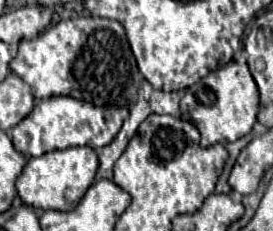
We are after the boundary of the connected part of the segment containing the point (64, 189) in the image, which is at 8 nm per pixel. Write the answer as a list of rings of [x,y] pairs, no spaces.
[[[65,148],[65,150],[53,150],[39,158],[29,158],[19,180],[17,180],[17,192],[21,200],[27,206],[43,208],[43,210],[73,210],[87,188],[95,180],[95,172],[99,168],[99,160],[93,148]]]

